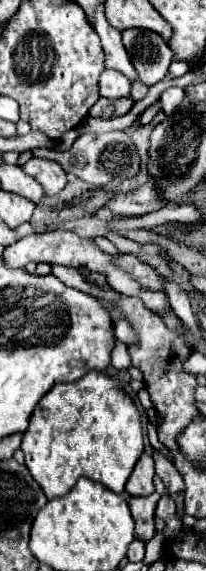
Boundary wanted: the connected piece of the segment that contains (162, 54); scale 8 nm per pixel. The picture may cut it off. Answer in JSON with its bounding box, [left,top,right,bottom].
[123,29,173,85]

